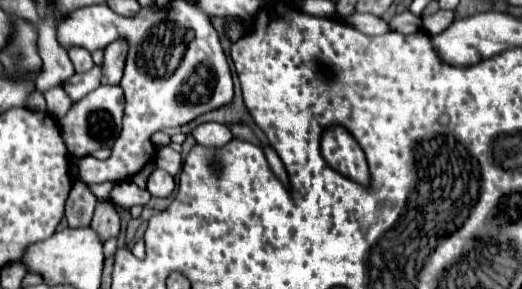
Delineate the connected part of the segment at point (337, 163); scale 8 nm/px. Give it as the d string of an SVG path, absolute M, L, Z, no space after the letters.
M330 126L322 134L322 156L324 160L338 170L340 174L366 184L370 180L368 176L368 166L364 152L356 140L352 140L352 134L344 126Z

